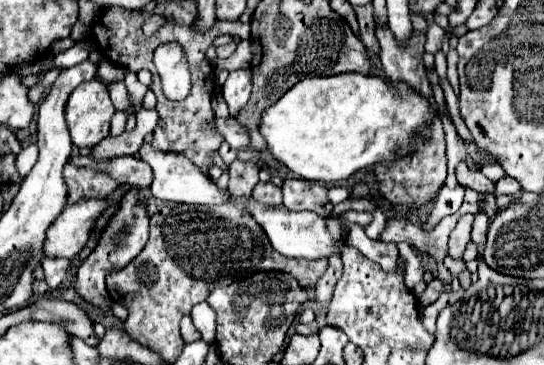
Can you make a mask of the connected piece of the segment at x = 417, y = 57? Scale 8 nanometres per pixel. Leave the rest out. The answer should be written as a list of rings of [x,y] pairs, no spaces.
[[[377,24],[375,34],[377,34],[379,44],[381,44],[381,56],[379,58],[381,58],[385,78],[389,80],[389,84],[391,86],[407,84],[409,88],[413,88],[421,96],[429,98],[429,104],[435,102],[429,80],[427,80],[427,70],[423,66],[425,36],[413,32],[409,46],[399,48],[393,34],[389,32],[389,28],[383,28]]]

